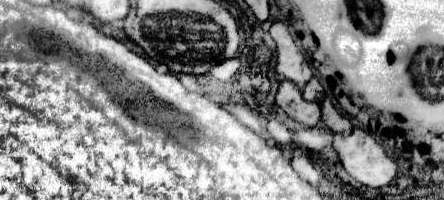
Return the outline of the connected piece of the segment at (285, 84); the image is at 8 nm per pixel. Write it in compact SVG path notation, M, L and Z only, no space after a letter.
M281 81L275 101L291 119L295 119L307 127L317 127L321 121L319 105L305 101L301 97L301 89L293 87L293 83L289 83L289 81Z

